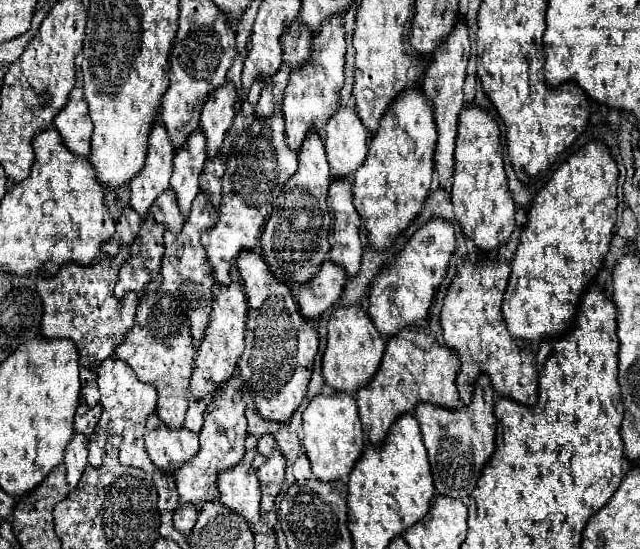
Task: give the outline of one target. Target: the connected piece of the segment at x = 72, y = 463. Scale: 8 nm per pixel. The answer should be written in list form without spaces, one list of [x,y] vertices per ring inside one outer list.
[[[73,434],[71,442],[65,448],[65,466],[67,466],[67,484],[73,490],[87,466],[87,446],[89,438],[85,434]]]

